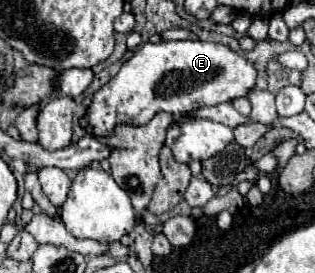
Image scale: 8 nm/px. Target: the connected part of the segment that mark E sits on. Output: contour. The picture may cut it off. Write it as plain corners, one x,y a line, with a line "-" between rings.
147,42
143,44
121,70
95,94
87,106
85,118
89,122
89,132
93,136
109,136
115,126
145,126
155,114
169,112
179,116
201,106
215,106
221,102
247,96
255,86
253,64
233,52
229,46
215,42

